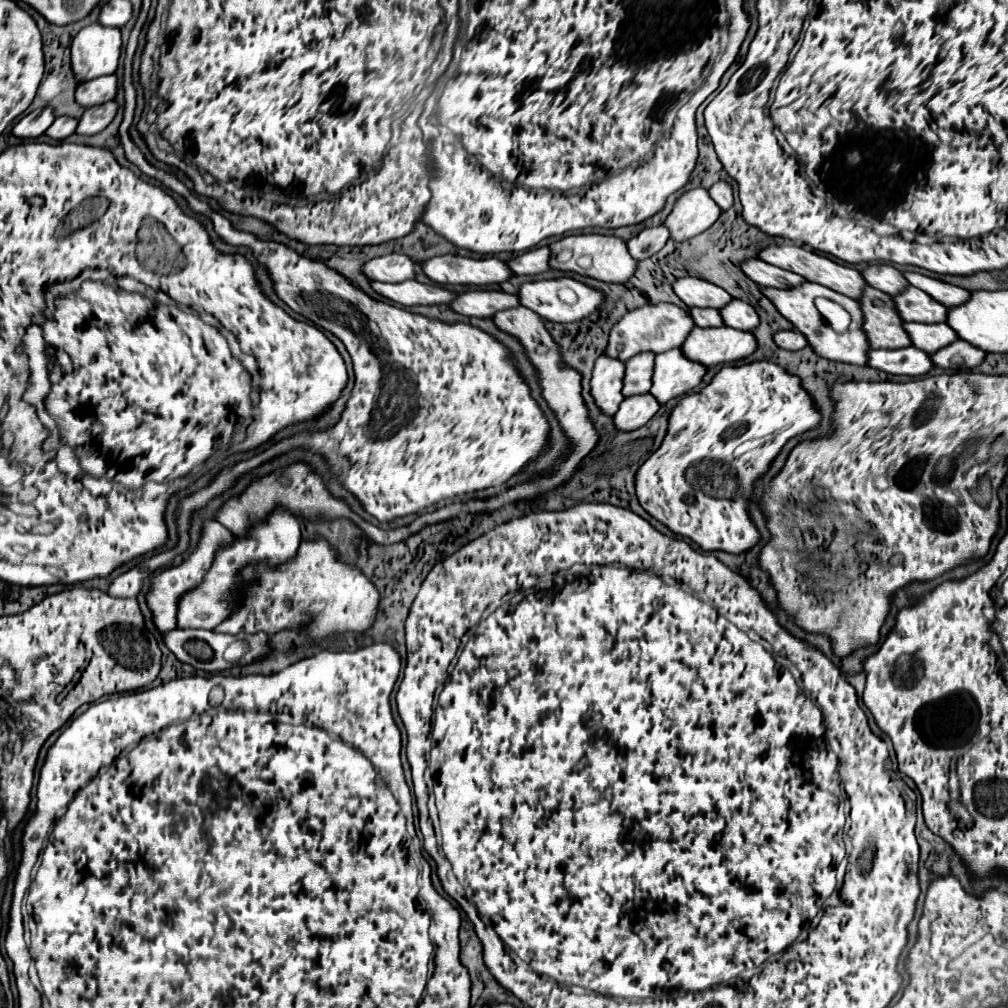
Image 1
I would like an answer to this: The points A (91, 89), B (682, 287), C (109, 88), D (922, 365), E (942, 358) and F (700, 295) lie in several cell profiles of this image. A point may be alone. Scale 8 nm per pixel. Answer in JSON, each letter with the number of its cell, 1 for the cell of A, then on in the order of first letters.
{"A":1,"B":2,"C":1,"D":3,"E":4,"F":2}

